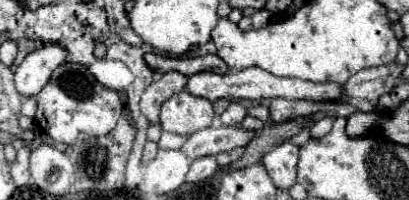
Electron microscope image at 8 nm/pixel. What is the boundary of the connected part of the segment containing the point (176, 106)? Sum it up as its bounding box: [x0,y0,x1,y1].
[160,90,212,134]

